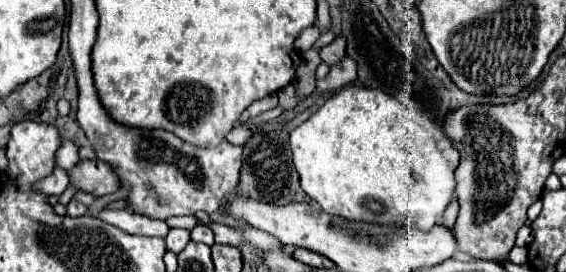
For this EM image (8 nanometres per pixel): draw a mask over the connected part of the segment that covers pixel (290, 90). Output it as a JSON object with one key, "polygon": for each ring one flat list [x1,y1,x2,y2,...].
{"polygon":[[289,85,287,89,279,91,277,95,279,95,279,105,281,105,283,109,293,109,293,107,297,107,297,103,299,103,299,99,297,99,297,95,295,95,295,85]]}

